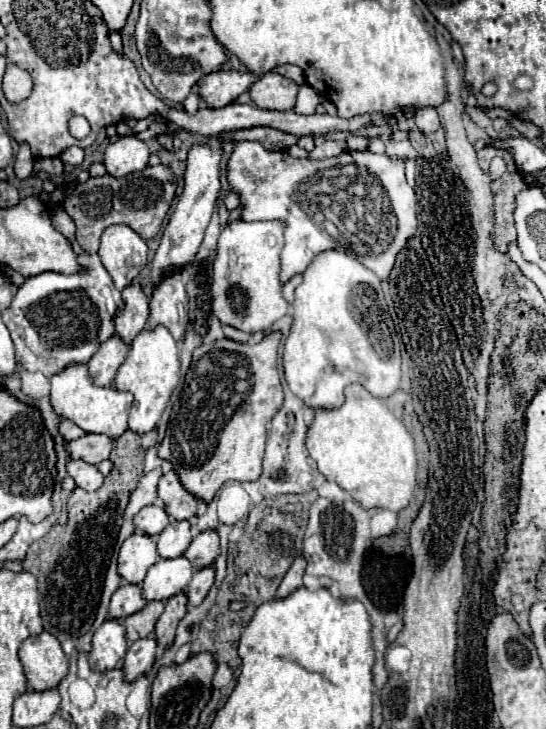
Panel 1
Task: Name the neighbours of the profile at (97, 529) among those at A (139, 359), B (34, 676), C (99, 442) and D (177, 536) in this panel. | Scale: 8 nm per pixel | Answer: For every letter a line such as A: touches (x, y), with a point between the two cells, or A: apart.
A: touches (135, 431)
B: touches (53, 635)
C: touches (113, 449)
D: apart

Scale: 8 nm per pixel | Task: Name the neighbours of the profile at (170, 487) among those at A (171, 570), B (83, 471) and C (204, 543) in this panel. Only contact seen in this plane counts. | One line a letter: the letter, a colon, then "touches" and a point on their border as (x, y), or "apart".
A: apart
B: apart
C: apart

